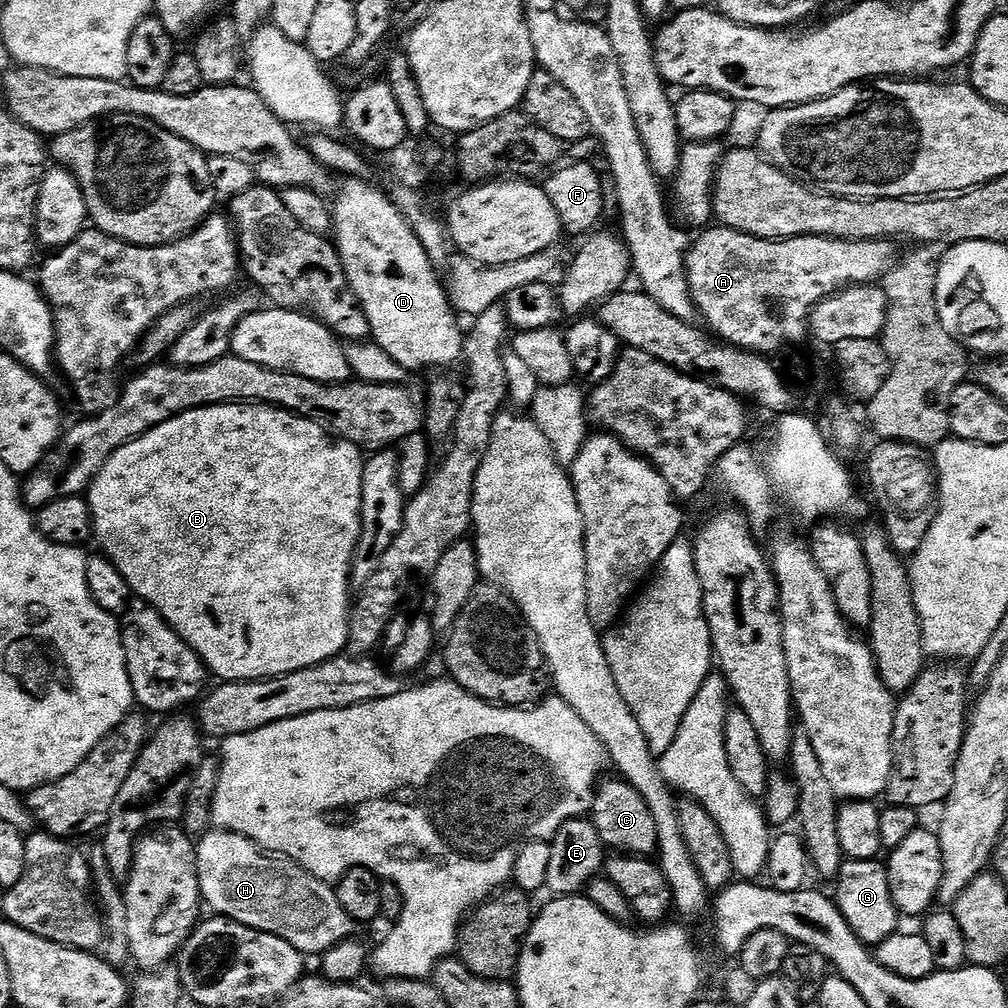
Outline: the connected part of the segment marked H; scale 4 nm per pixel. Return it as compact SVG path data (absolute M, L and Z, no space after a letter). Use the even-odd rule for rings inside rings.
M209 830L199 837L196 865L200 895L217 916L274 934L301 954L322 954L353 935L354 921L342 910L336 889L291 860L265 854L247 836Z

